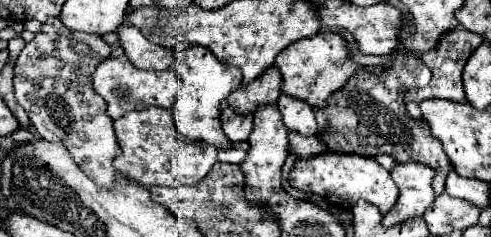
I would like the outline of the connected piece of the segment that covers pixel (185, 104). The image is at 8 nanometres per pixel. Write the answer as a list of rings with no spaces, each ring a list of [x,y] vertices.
[[[193,45],[191,49],[183,51],[181,57],[173,63],[175,73],[181,79],[181,89],[177,95],[177,101],[173,105],[175,115],[175,127],[183,139],[189,141],[203,141],[213,145],[215,149],[231,149],[231,141],[221,129],[221,103],[229,97],[231,91],[235,91],[241,85],[241,75],[235,71],[235,67],[227,67],[225,63],[219,63],[207,47]]]

